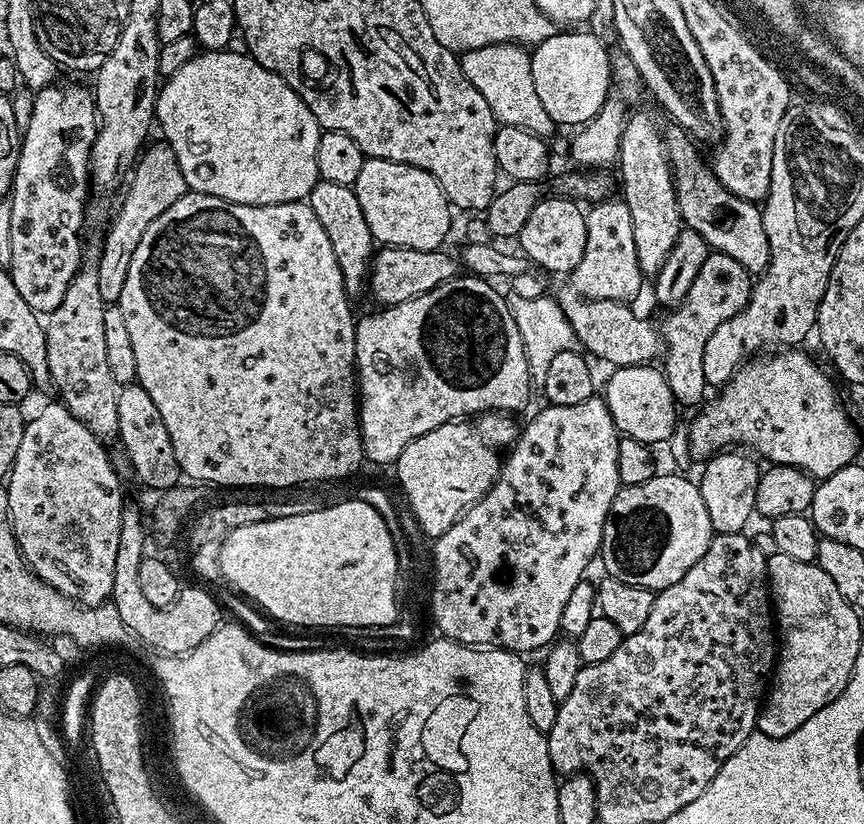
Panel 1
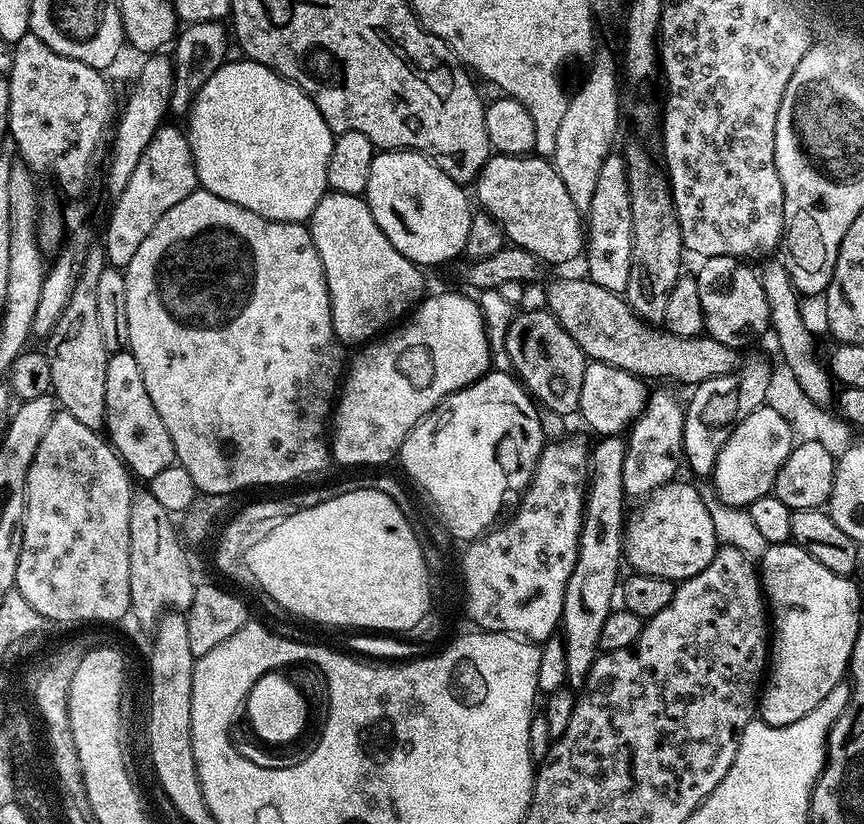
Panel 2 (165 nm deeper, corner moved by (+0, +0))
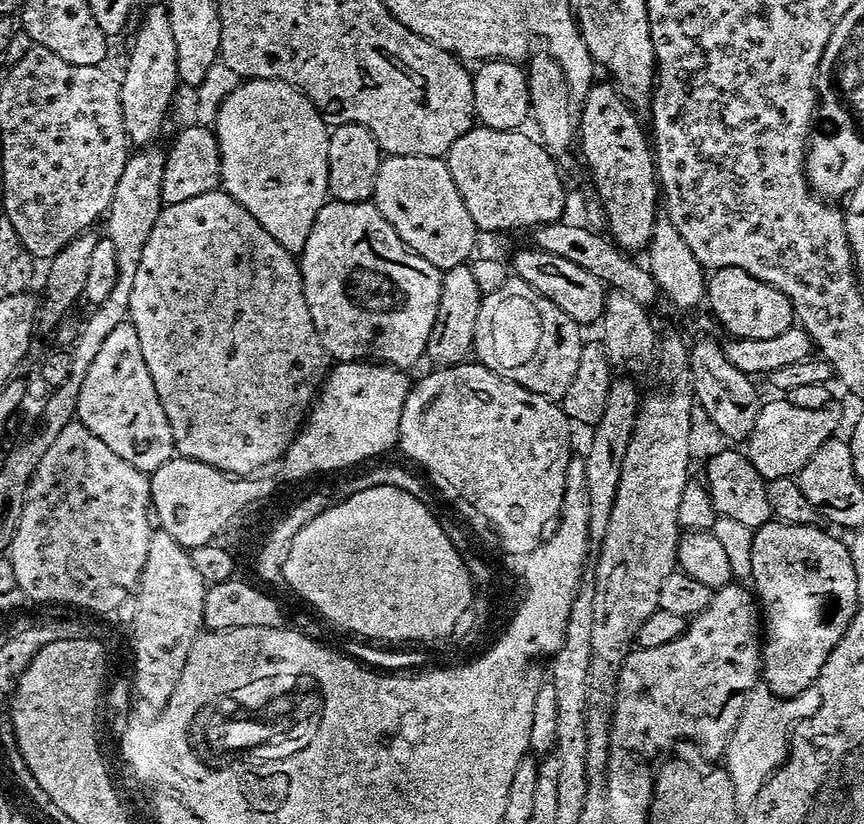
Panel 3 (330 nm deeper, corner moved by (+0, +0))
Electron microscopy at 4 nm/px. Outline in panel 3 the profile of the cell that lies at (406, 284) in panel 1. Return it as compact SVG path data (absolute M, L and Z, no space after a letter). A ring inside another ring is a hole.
M535 246L520 248L512 256L510 268L519 279L525 280L534 290L538 290L558 310L562 310L571 320L581 326L587 326L601 319L604 315L606 284L598 279L590 270L578 266L578 262L570 262L570 258L562 258L562 254L550 254L550 250L542 250Z

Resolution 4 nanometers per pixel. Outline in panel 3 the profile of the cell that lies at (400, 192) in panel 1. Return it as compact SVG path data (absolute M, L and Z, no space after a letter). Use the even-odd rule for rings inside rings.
M385 155L378 166L372 200L382 218L398 230L402 242L435 268L453 268L469 259L478 229L441 157Z

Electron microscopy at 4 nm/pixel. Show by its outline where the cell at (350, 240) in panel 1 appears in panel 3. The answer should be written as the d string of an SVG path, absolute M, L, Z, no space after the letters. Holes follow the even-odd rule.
M329 199L318 210L314 218L314 226L310 226L310 238L306 238L306 246L298 254L298 263L302 282L304 283L304 293L306 294L306 306L310 310L310 318L314 322L314 330L318 330L318 338L322 346L328 351L329 357L336 362L383 362L391 364L401 370L411 369L411 364L416 363L427 353L430 330L434 330L436 325L436 315L438 314L438 298L442 298L442 272L435 268L426 258L422 258L402 238L398 236L398 230L382 218L382 214L377 210L375 203L363 200L362 202L342 202L341 200Z

